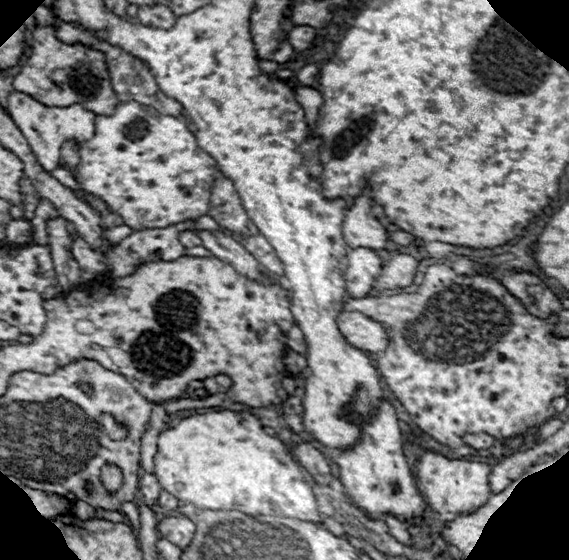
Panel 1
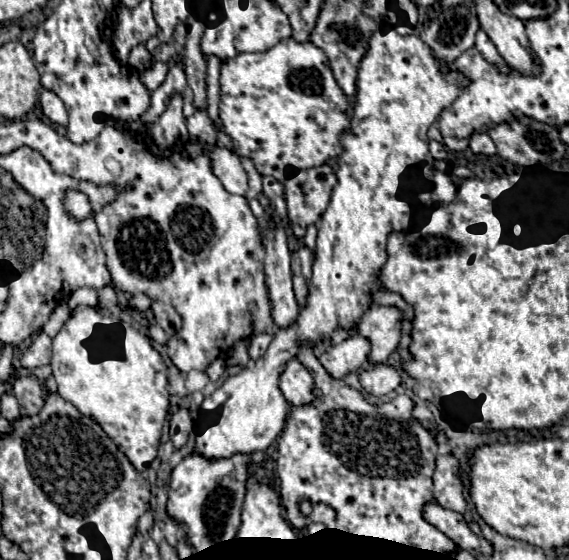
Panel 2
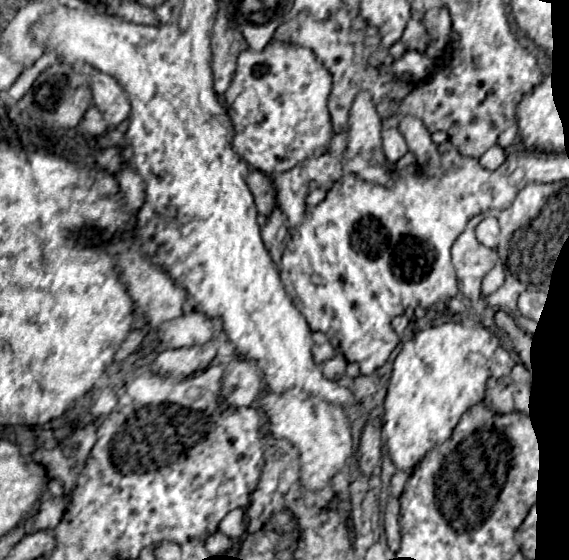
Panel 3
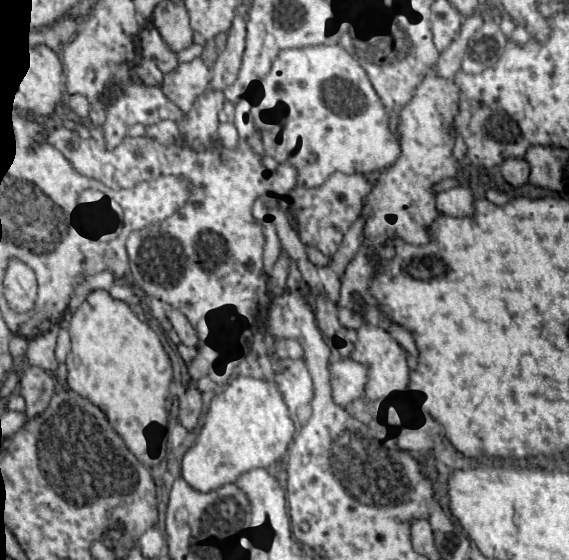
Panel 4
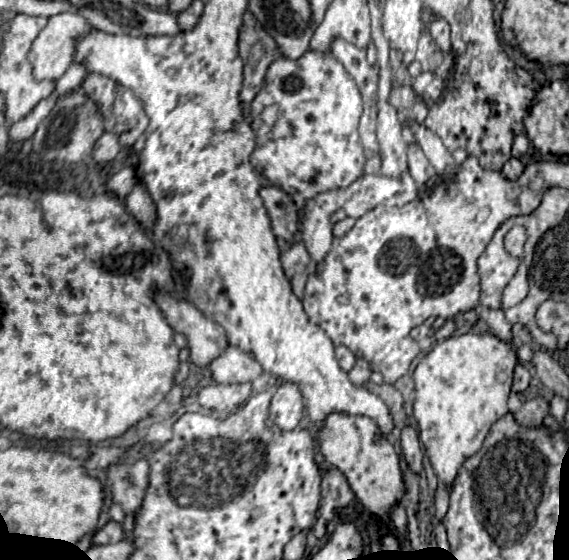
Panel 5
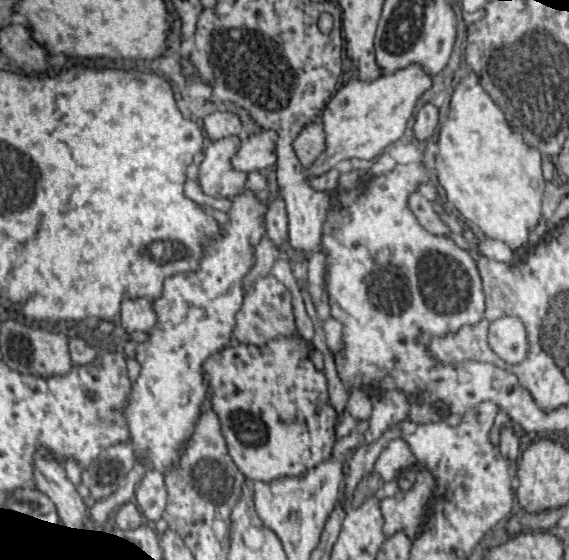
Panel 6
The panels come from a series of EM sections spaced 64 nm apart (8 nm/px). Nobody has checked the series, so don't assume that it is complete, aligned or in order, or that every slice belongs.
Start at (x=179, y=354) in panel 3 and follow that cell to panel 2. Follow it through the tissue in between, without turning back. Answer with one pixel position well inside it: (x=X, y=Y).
(x=380, y=381)

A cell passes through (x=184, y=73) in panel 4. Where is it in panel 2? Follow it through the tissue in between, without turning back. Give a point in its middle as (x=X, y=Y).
(x=156, y=74)

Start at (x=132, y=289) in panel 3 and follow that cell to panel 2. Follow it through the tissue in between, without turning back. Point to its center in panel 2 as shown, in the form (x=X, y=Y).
(x=381, y=327)

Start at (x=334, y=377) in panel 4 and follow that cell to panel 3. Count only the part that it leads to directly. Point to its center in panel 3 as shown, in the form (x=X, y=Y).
(x=191, y=328)

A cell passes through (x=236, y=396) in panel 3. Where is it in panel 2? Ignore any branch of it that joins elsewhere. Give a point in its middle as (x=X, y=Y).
(x=295, y=383)

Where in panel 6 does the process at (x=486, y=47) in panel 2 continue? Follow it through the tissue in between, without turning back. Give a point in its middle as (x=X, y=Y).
(x=72, y=471)

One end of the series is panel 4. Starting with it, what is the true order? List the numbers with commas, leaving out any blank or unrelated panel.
4, 6, 2, 1, 5, 3

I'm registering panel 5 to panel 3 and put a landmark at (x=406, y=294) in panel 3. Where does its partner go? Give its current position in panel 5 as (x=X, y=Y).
(x=427, y=306)

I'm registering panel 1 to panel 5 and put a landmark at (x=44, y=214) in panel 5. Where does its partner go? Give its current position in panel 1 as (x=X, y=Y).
(x=374, y=32)

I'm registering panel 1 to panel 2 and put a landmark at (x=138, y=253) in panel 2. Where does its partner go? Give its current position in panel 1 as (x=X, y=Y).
(x=159, y=362)

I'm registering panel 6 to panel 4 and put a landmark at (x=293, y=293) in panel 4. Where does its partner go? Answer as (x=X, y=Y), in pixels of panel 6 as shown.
(x=304, y=233)

